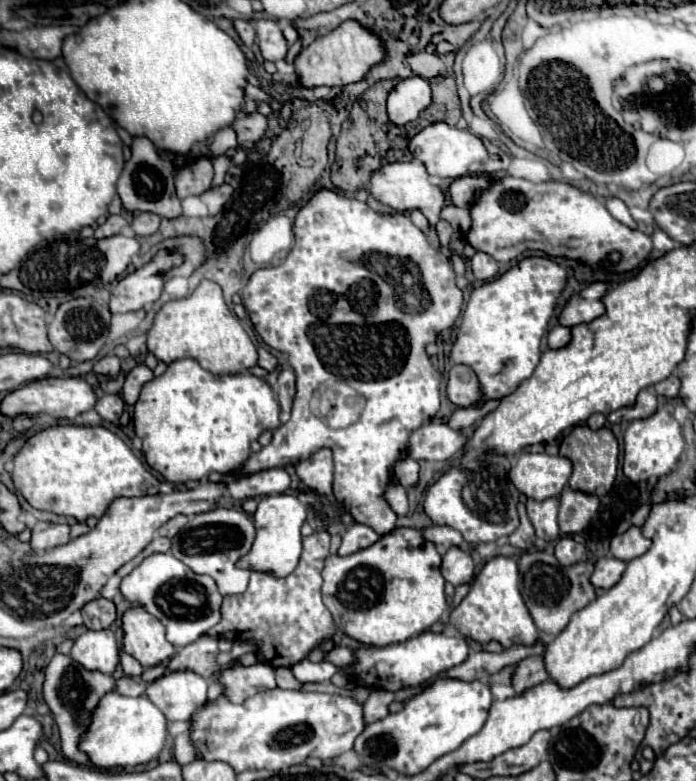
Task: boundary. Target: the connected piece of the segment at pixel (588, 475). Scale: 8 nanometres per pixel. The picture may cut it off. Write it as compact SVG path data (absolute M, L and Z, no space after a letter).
M575 426L569 438L561 442L559 454L573 462L573 474L569 478L569 486L573 490L595 494L595 496L603 496L611 490L615 474L617 474L619 450L617 450L617 438L613 436L609 428L601 428L593 432L589 426Z

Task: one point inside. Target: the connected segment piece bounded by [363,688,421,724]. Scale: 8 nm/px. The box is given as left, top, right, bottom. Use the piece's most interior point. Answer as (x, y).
(375, 708)

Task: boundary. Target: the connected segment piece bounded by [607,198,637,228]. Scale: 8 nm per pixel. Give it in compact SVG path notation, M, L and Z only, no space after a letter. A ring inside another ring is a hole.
M619 198L607 200L607 210L609 210L609 212L611 212L611 216L615 216L619 222L627 224L629 228L637 228L637 224L635 224L635 220L631 218L629 208L625 206L625 202L623 202L623 200L619 200ZM613 202L615 202L615 204L613 204ZM611 204L613 204L613 206L611 206Z

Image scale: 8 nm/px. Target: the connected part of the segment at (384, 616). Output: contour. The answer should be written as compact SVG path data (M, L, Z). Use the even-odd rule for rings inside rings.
M397 528L385 534L373 546L359 550L351 556L337 556L331 554L325 560L323 568L323 604L329 608L337 628L345 632L349 638L361 642L363 646L389 646L395 642L409 640L429 626L439 622L443 616L447 602L445 602L445 580L439 572L441 556L437 554L431 542L425 542L415 528Z

